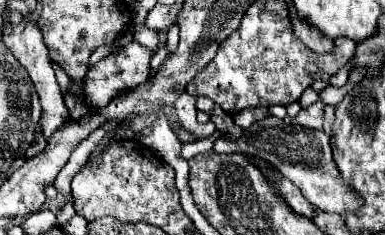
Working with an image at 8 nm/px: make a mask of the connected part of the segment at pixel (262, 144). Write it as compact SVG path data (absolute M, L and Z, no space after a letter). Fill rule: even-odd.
M267 116L259 122L255 122L251 128L247 128L237 142L229 142L227 138L219 138L213 146L219 154L229 154L229 152L243 152L245 156L251 158L261 158L273 164L285 178L289 178L301 192L303 196L315 206L325 212L351 212L357 210L363 204L363 198L341 178L333 154L331 154L331 144L329 136L321 130L309 130L293 122L281 122L275 116Z

